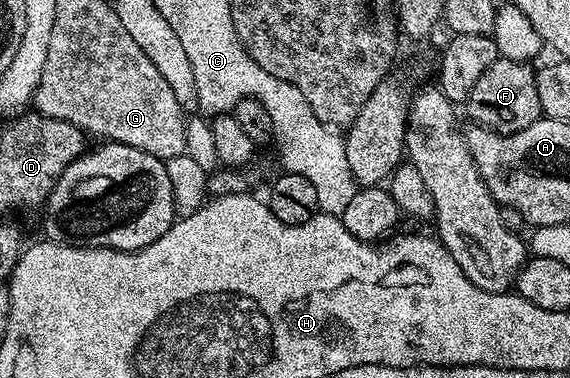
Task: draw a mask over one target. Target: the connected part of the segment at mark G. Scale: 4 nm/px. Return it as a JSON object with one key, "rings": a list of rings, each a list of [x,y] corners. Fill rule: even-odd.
{"rings":[[[126,28],[121,33],[113,33],[113,41],[105,41],[105,33],[97,37],[97,61],[57,61],[57,45],[47,46],[47,57],[53,61],[43,63],[41,78],[37,84],[37,94],[32,99],[36,112],[51,119],[78,125],[86,134],[93,133],[97,139],[106,142],[117,141],[120,145],[139,147],[151,155],[167,162],[175,155],[186,152],[185,120],[187,114],[181,109],[175,94],[160,75],[155,64],[143,53],[142,48],[131,37],[125,37]]]}

